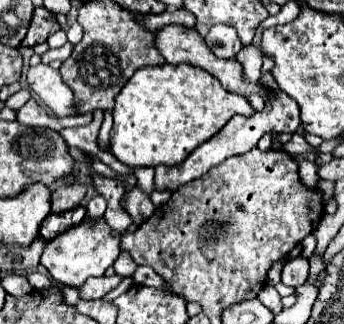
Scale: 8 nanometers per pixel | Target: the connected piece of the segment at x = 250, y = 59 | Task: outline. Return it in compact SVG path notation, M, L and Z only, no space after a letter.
M253 43L251 45L245 45L239 55L235 55L235 61L241 63L243 67L243 79L251 81L251 83L257 83L261 79L261 65L263 65L263 53L259 47L255 47Z

